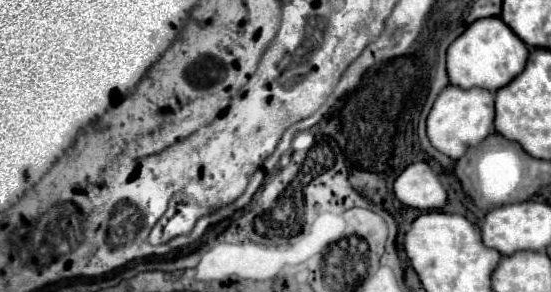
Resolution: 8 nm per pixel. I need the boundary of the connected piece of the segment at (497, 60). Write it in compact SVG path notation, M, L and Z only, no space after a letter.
M500 17L490 19L478 19L474 21L450 47L448 47L448 77L450 83L462 89L470 87L482 87L490 93L498 91L498 87L504 87L514 79L514 75L522 73L522 67L528 59L528 47L502 23Z

